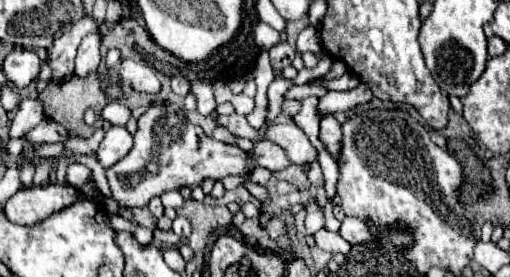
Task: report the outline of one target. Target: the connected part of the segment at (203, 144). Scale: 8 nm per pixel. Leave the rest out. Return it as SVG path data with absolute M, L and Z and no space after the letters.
M171 102L151 106L145 114L141 114L137 118L137 132L133 140L131 152L107 170L113 200L125 208L147 206L149 198L161 196L167 190L177 190L179 186L201 184L203 178L221 180L229 174L243 174L253 166L277 172L291 164L284 150L269 140L259 140L255 144L255 156L249 158L237 146L227 146L205 136L199 126L187 122L185 110Z

